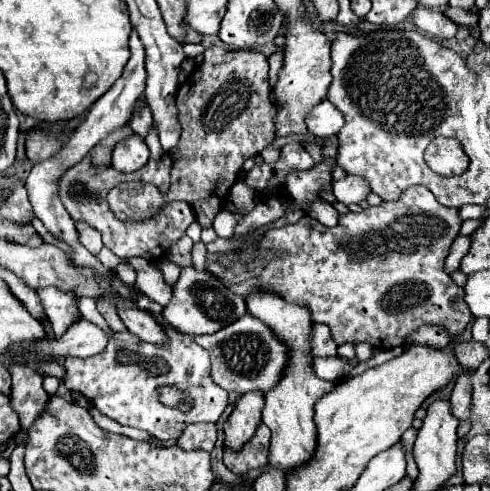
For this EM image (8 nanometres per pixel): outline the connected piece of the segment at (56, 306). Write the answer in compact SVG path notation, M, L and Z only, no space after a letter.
M43 288L37 292L43 302L45 314L53 326L53 336L55 340L59 340L67 332L69 326L81 320L79 310L75 308L75 298L71 294L59 292L57 288Z

